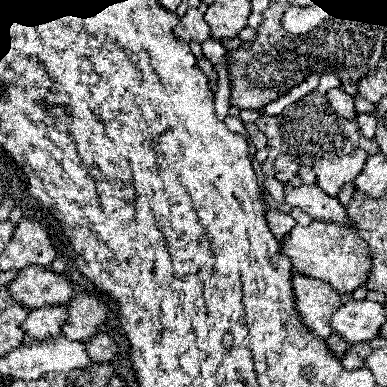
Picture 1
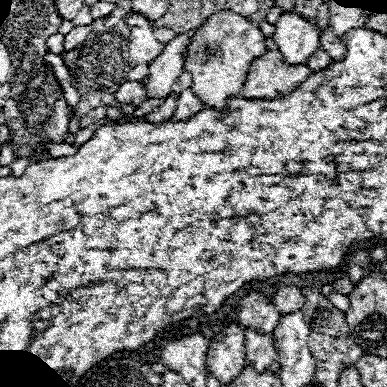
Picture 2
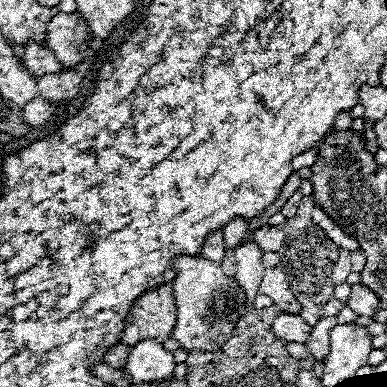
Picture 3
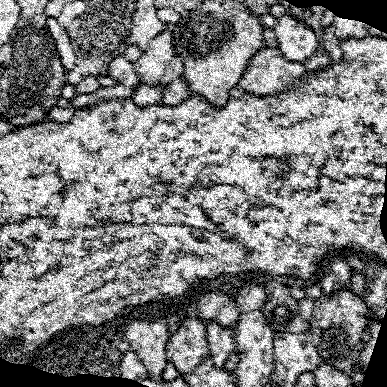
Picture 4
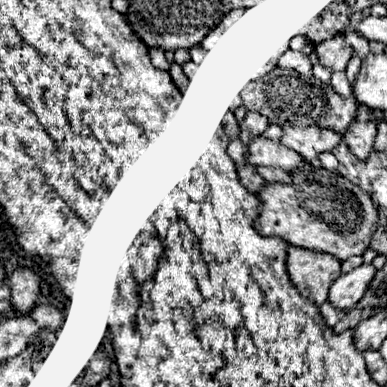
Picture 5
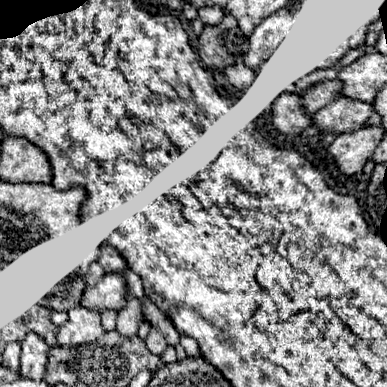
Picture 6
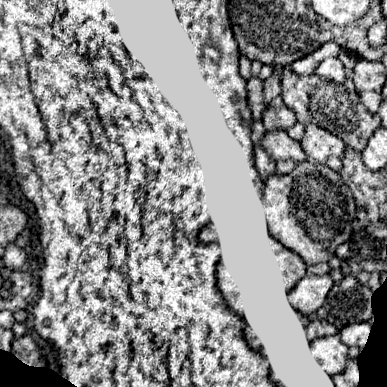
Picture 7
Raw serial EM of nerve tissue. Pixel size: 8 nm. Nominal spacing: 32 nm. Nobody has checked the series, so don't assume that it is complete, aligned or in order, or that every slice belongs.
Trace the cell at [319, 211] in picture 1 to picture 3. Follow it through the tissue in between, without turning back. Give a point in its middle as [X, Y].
[249, 265]

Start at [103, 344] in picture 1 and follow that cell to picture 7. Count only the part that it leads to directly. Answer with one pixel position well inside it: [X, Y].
[14, 257]

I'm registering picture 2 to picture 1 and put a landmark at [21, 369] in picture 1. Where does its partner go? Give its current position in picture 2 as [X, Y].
[302, 372]

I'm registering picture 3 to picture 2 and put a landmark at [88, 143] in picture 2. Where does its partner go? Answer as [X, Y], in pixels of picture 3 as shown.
[287, 176]

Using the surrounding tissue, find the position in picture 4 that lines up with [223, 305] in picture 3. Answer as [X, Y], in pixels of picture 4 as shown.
[204, 32]

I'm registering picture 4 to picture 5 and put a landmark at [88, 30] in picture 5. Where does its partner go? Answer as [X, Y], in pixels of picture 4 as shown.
[9, 170]

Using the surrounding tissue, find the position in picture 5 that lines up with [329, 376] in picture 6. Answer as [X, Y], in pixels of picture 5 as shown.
[19, 16]

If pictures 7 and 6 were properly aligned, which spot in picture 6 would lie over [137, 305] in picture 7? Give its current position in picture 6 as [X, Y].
[105, 91]

